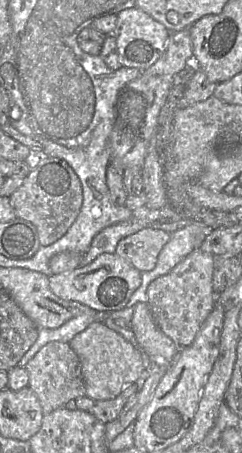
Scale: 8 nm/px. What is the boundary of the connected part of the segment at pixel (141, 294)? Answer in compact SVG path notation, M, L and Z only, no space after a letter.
M190 223L171 233L169 241L159 253L156 266L148 272L141 272L141 284L131 295L126 307L134 307L138 302L147 303L149 284L170 272L192 251L199 248L211 231L205 224Z

